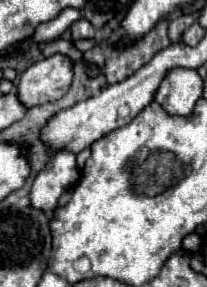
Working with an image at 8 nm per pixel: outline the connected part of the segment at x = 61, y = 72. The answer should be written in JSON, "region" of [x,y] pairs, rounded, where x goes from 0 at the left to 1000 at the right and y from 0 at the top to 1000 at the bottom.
{"region":[[[266,185],[150,226],[92,282],[82,331],[121,373],[275,352],[343,310],[353,213],[324,192]]]}

